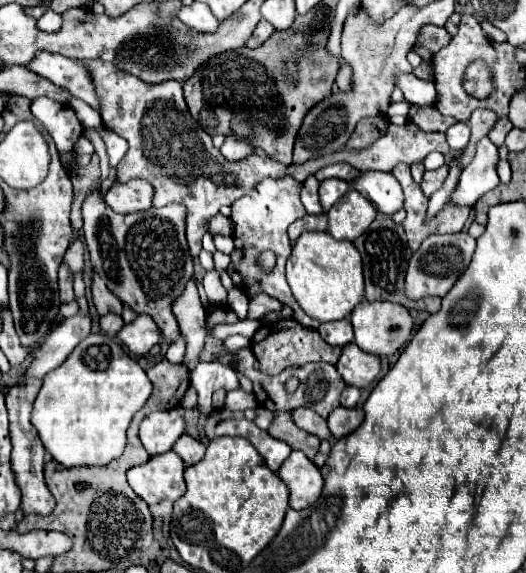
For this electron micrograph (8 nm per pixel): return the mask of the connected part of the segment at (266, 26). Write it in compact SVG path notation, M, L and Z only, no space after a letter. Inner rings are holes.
M261 19L259 21L259 25L255 27L255 31L253 31L253 35L251 35L251 39L247 41L247 47L251 47L251 49L255 49L255 47L259 47L261 43L265 43L267 39L269 39L269 35L275 31L275 27L269 23L269 21L265 21L265 19Z

